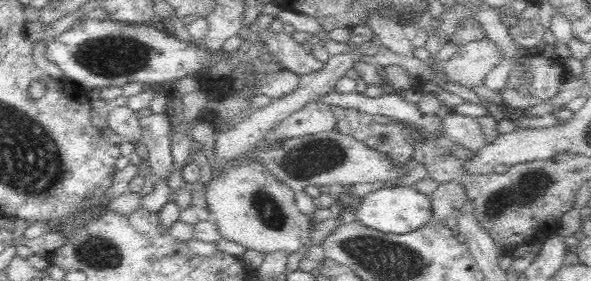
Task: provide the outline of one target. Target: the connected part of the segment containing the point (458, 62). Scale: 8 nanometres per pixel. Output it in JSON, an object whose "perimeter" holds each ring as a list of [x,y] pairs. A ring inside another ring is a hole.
{"perimeter":[[[485,37],[460,46],[444,63],[444,70],[452,84],[472,89],[484,84],[485,76],[504,59],[504,47]]]}

